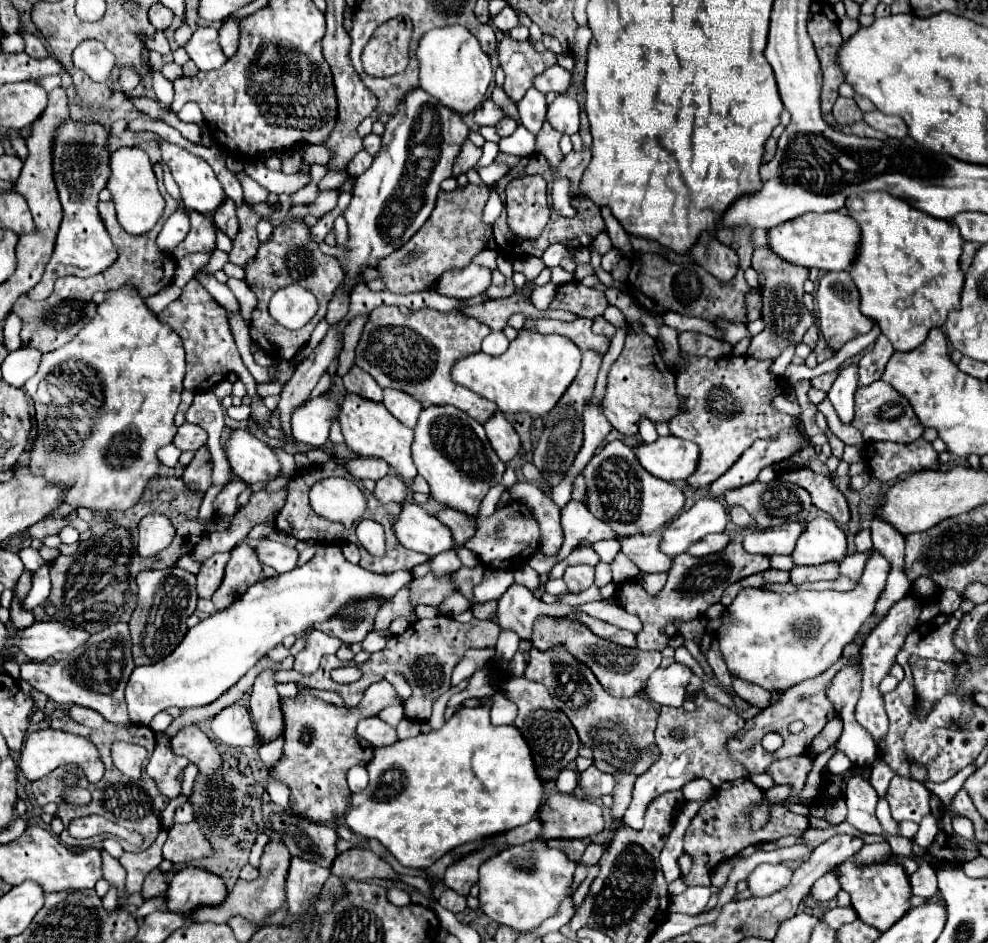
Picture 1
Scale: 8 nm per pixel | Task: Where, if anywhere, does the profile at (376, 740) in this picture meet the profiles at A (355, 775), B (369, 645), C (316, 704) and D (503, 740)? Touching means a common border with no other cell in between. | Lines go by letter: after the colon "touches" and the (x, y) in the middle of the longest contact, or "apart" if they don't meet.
A: apart
B: apart
C: touches (359, 735)
D: touches (386, 745)

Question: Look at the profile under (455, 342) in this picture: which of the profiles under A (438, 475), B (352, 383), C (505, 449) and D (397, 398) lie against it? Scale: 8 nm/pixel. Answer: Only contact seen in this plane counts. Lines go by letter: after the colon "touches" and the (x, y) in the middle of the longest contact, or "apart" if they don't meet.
A: touches (459, 409)
B: touches (370, 376)
C: touches (490, 417)
D: touches (406, 394)

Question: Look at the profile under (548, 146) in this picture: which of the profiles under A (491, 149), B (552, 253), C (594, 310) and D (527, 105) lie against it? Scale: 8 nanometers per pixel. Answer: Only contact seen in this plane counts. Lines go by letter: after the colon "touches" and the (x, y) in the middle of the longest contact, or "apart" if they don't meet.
A: apart
B: apart
C: apart
D: touches (540, 128)

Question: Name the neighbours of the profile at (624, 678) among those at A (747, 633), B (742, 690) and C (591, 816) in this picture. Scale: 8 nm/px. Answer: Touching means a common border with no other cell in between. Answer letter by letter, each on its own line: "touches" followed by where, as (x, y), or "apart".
A: apart
B: apart
C: apart

